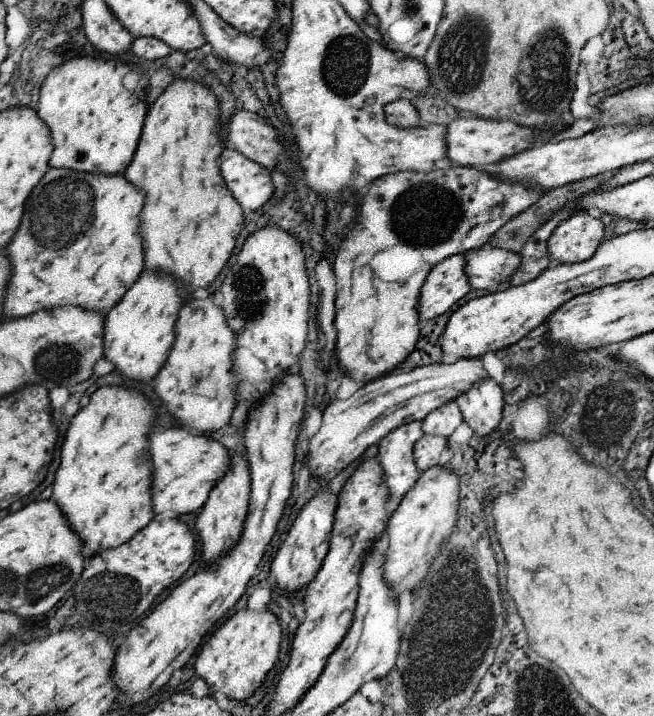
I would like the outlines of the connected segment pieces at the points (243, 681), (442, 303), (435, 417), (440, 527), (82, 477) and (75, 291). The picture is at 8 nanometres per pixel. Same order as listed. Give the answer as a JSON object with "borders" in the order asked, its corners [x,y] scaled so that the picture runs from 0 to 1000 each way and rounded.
{"borders":[[[[375,846],[369,855],[356,858],[341,869],[298,919],[298,941],[313,950],[317,961],[329,969],[338,966],[347,978],[375,978],[381,975],[405,950],[408,939],[417,933],[430,897],[430,877],[411,852],[381,855]]],[[[699,355],[687,358],[656,380],[650,399],[644,402],[644,416],[638,427],[644,453],[680,439],[702,416],[708,416],[720,405],[711,369],[714,358]]],[[[693,561],[668,570],[665,575],[656,575],[656,581],[650,581],[650,587],[644,587],[644,601],[650,603],[650,609],[674,609],[674,612],[687,612],[699,595],[708,592],[708,581],[702,567]]],[[[662,651],[641,665],[635,679],[607,701],[601,721],[592,726],[586,749],[589,788],[586,804],[595,824],[601,824],[604,841],[616,827],[635,827],[653,802],[659,782],[671,774],[677,754],[696,740],[699,726],[699,665],[677,651]]],[[[191,539],[148,542],[106,589],[90,628],[93,645],[84,659],[78,698],[93,707],[106,735],[127,754],[130,788],[142,774],[200,754],[237,721],[231,693],[234,648],[225,634],[225,606],[237,601],[234,589],[237,575],[228,559]]],[[[75,235],[66,251],[50,263],[38,285],[26,330],[14,338],[14,358],[20,358],[20,397],[11,402],[8,422],[14,422],[14,441],[8,436],[5,447],[38,444],[57,433],[96,427],[118,427],[154,439],[173,433],[219,374],[213,330],[213,296],[219,291],[219,277],[222,268],[206,263],[188,243],[164,246]]]]}

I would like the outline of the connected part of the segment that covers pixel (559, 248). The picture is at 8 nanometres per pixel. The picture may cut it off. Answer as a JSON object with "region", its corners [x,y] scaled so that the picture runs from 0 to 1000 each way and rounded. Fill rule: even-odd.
{"region":[[[913,293],[882,296],[843,324],[836,349],[846,369],[888,369],[907,360],[919,344],[922,316]]]}

